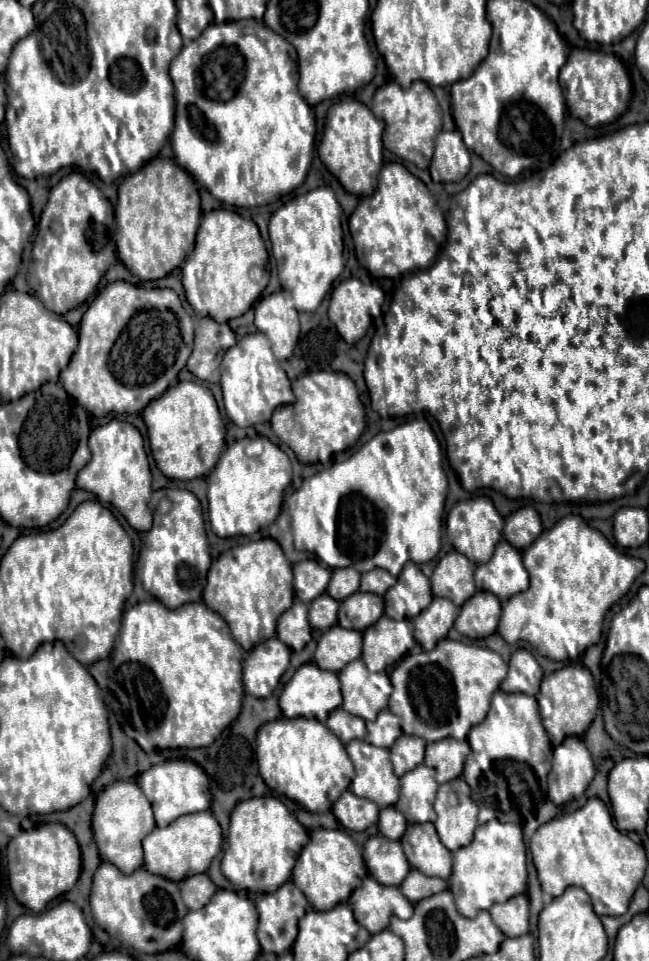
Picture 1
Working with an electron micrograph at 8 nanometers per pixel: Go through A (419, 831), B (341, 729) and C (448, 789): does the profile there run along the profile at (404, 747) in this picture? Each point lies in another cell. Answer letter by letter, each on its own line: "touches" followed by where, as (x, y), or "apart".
A: apart
B: apart
C: apart

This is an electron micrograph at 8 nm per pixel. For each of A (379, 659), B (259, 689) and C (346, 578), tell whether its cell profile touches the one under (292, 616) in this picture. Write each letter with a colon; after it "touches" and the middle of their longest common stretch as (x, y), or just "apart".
A: apart
B: touches (283, 643)
C: apart

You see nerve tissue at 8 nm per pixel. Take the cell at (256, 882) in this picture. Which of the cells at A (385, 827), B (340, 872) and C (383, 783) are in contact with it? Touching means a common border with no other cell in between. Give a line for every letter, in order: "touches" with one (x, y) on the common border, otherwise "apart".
A: apart
B: touches (299, 854)
C: apart

